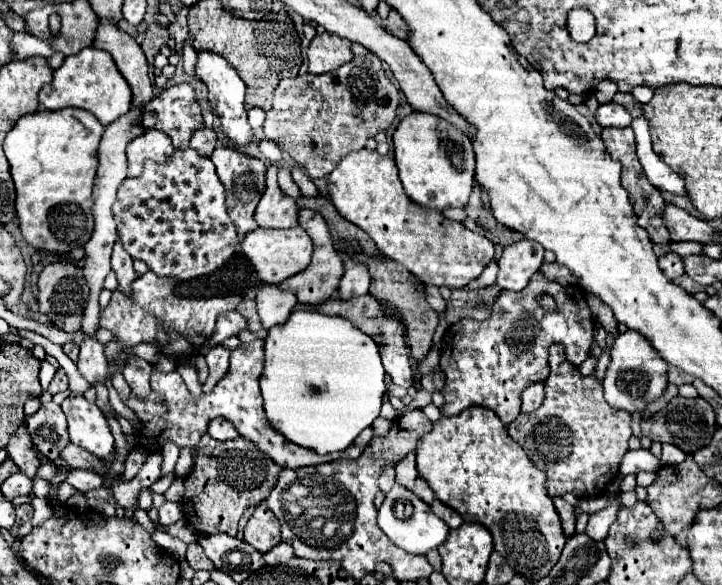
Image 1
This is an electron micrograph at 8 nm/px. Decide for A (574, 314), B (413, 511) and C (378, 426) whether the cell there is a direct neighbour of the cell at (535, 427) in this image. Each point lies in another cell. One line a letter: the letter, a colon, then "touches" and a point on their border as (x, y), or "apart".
A: touches (566, 357)
B: apart
C: apart

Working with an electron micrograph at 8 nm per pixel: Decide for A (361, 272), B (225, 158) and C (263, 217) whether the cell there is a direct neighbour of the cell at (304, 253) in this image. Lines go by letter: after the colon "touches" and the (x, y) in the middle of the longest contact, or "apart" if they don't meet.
A: apart
B: touches (248, 231)
C: touches (278, 228)

